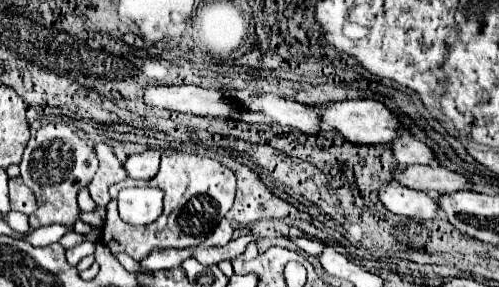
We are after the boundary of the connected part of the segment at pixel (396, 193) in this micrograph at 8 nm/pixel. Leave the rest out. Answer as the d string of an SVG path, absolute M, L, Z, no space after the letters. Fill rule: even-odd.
M389 183L379 191L379 199L383 205L397 215L417 217L417 219L435 219L439 217L439 203L427 193L413 191L409 187L401 187L397 183Z

